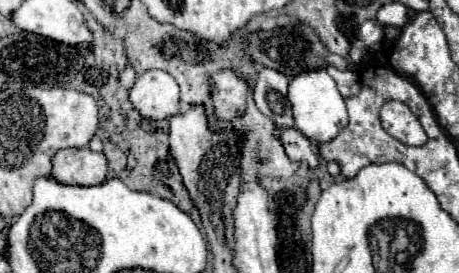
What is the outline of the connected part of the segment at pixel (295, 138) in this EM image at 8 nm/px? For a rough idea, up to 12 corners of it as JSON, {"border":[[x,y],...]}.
{"border":[[279,128],[291,160],[319,168],[315,148],[295,128]]}

